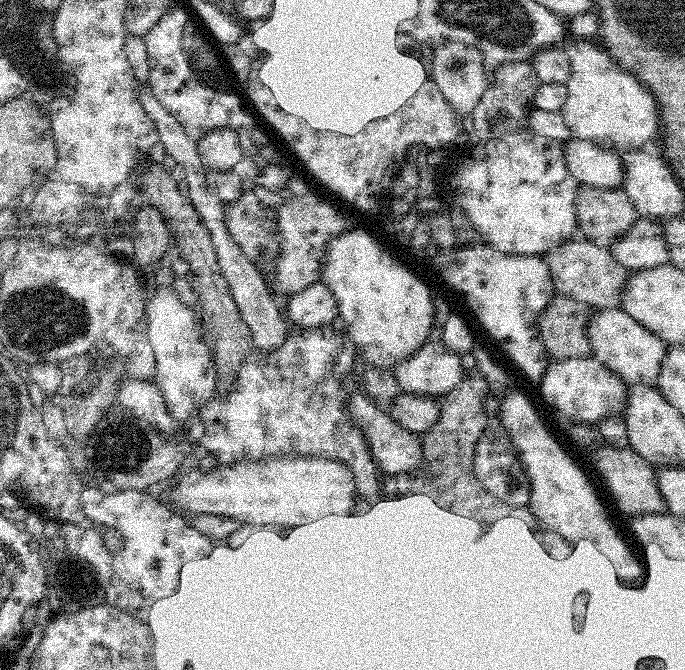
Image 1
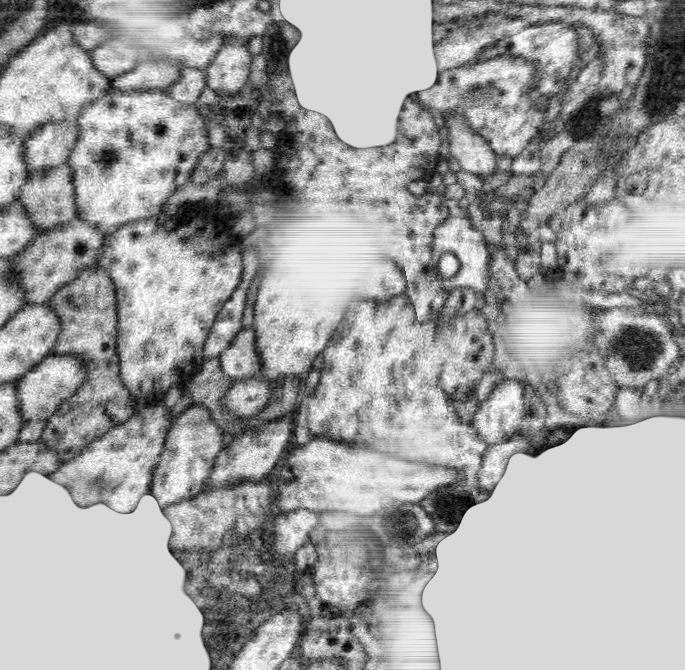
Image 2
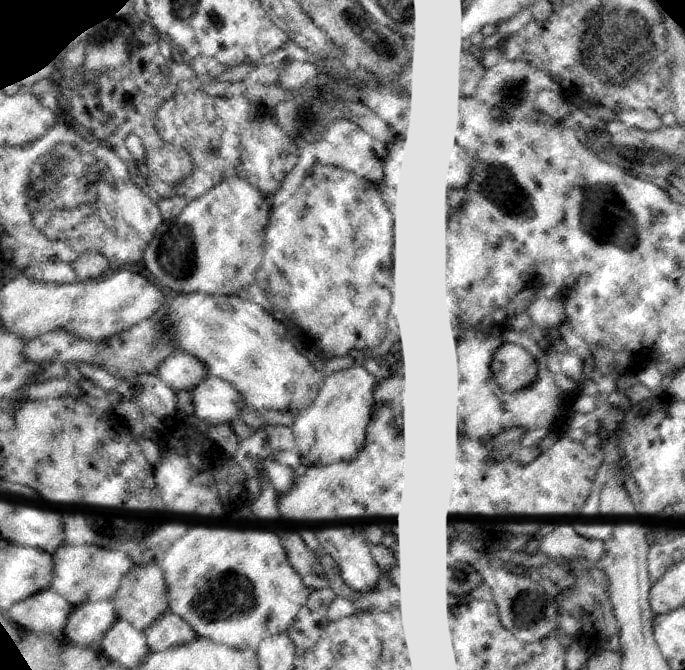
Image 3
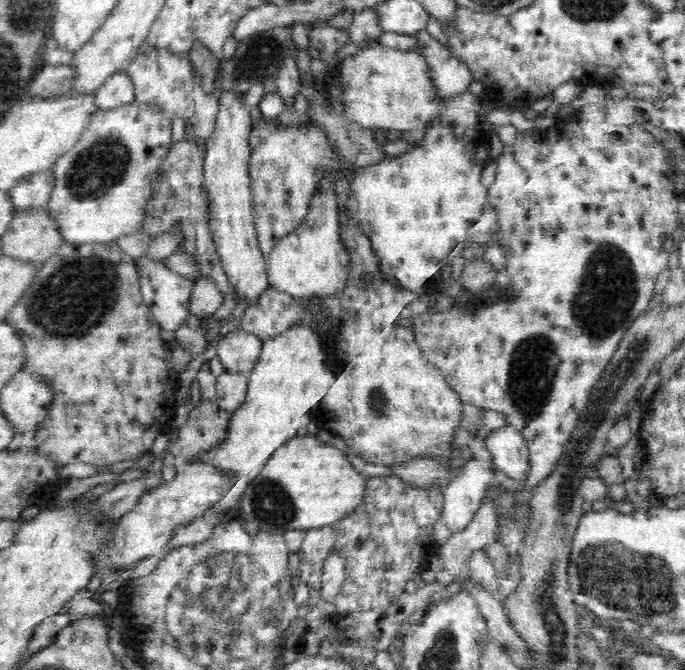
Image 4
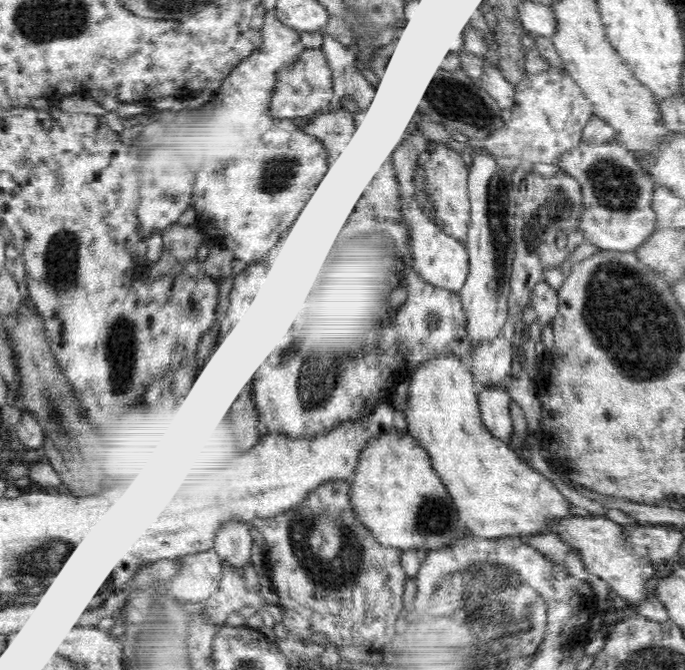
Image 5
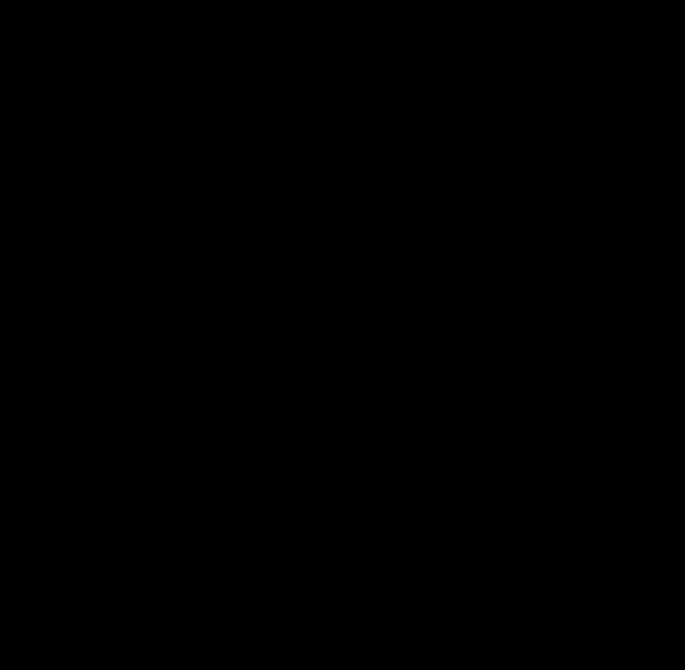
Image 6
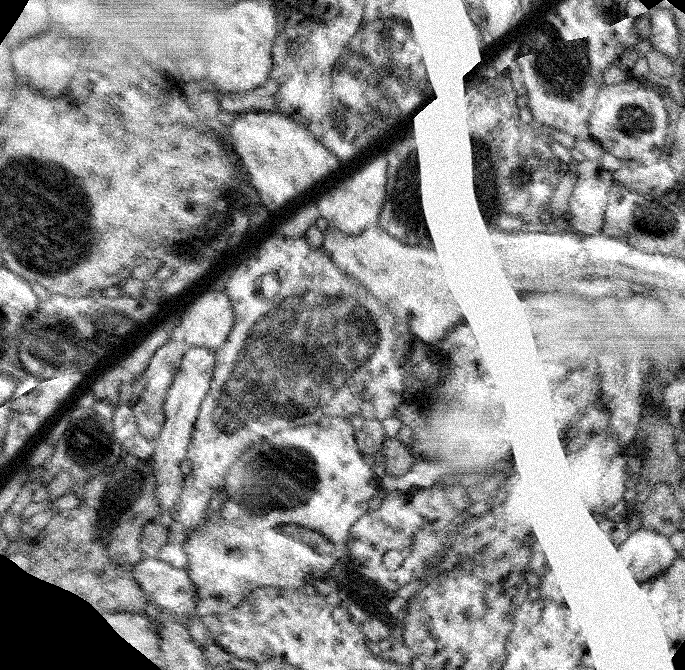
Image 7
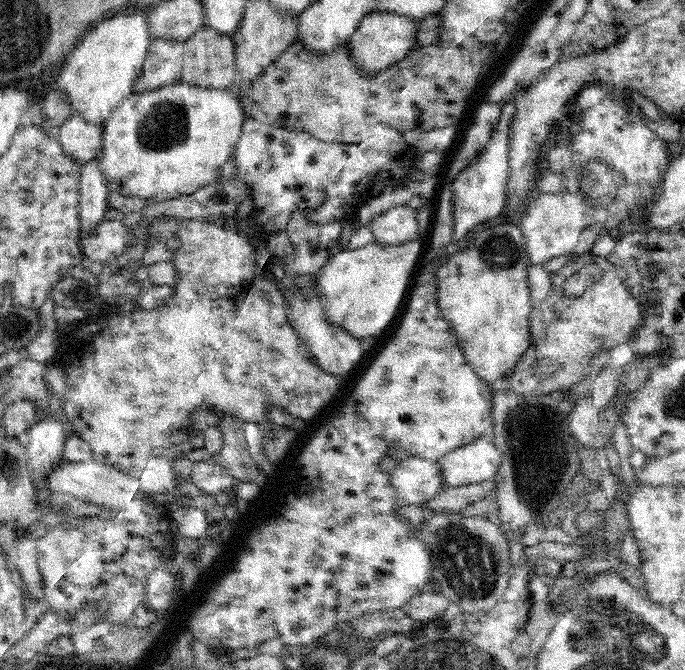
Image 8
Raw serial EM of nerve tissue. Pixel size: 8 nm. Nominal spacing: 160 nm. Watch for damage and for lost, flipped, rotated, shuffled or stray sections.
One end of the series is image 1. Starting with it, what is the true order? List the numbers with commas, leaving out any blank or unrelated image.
1, 2, 8, 3, 4, 5, 7

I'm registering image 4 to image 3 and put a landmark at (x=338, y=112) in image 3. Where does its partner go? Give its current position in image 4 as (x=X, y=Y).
(x=486, y=510)

